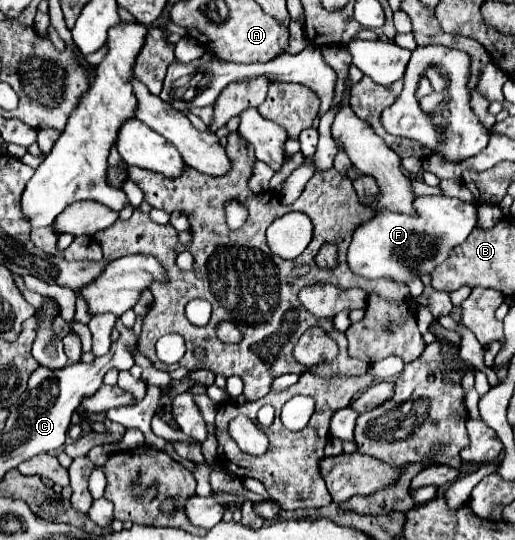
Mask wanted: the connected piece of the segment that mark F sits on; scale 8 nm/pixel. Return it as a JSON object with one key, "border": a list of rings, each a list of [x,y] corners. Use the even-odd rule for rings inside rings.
{"border":[[[419,195],[413,201],[413,215],[393,211],[375,211],[375,215],[353,231],[347,251],[347,263],[365,279],[391,279],[407,285],[421,275],[431,275],[433,267],[441,265],[449,251],[461,245],[477,225],[477,207],[457,197]]]}

